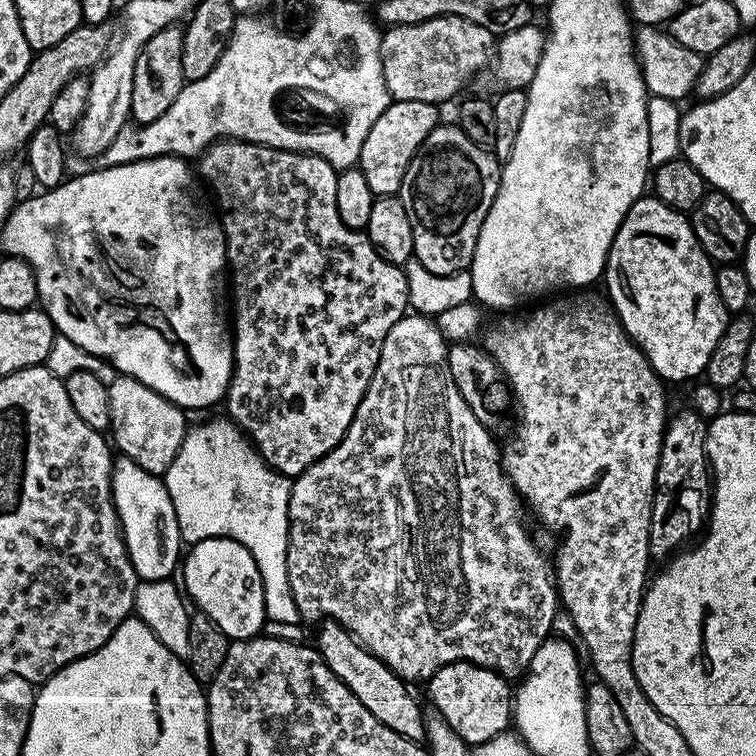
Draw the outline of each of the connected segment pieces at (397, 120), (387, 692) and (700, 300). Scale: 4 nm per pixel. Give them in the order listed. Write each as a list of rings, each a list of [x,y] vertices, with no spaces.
[[[393,100],[388,109],[370,126],[370,134],[366,134],[366,142],[362,142],[362,154],[358,167],[366,174],[366,182],[370,185],[372,195],[394,196],[402,186],[402,178],[414,158],[414,154],[422,146],[426,134],[434,130],[438,123],[437,105],[430,102],[414,102],[413,100]]]
[[[325,619],[319,628],[320,633],[314,641],[315,649],[320,653],[320,659],[324,664],[330,666],[332,673],[352,691],[354,698],[358,698],[358,702],[362,702],[362,706],[366,706],[366,710],[370,710],[370,714],[378,718],[378,722],[390,726],[394,734],[402,734],[402,738],[407,740],[423,741],[426,712],[425,709],[420,709],[419,702],[412,697],[412,692],[408,689],[411,687],[406,681],[394,674],[390,666],[382,663],[370,649],[364,647],[352,633],[335,620]]]
[[[645,194],[630,206],[618,234],[608,251],[608,267],[606,269],[606,281],[608,280],[608,296],[611,307],[614,309],[620,325],[624,328],[624,333],[644,351],[644,357],[650,362],[650,366],[660,376],[661,380],[671,382],[671,380],[692,380],[696,375],[703,373],[710,362],[710,354],[714,354],[714,346],[718,346],[718,338],[722,338],[726,323],[726,313],[724,303],[718,298],[716,289],[716,274],[713,261],[709,260],[707,254],[702,250],[698,238],[692,229],[692,221],[683,212],[676,212],[670,206],[666,206],[661,200],[657,200],[655,195]]]

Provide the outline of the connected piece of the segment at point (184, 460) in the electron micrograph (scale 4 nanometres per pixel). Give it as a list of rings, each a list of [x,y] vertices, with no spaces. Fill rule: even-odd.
[[[227,418],[208,420],[205,424],[193,423],[185,432],[182,446],[162,479],[170,494],[170,502],[174,502],[174,514],[178,518],[181,541],[191,546],[199,540],[226,536],[229,540],[237,540],[242,546],[246,546],[262,577],[268,620],[276,624],[299,625],[300,611],[290,590],[288,573],[288,507],[292,480],[281,472],[274,471],[260,457],[260,451],[256,449],[244,429]]]

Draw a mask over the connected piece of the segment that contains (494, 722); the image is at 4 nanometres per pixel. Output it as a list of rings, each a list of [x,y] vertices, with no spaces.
[[[459,660],[438,669],[426,682],[426,688],[436,707],[433,709],[451,726],[454,734],[462,737],[469,746],[485,744],[498,733],[509,731],[513,723],[513,685],[493,668],[483,668],[469,664],[466,660]]]

